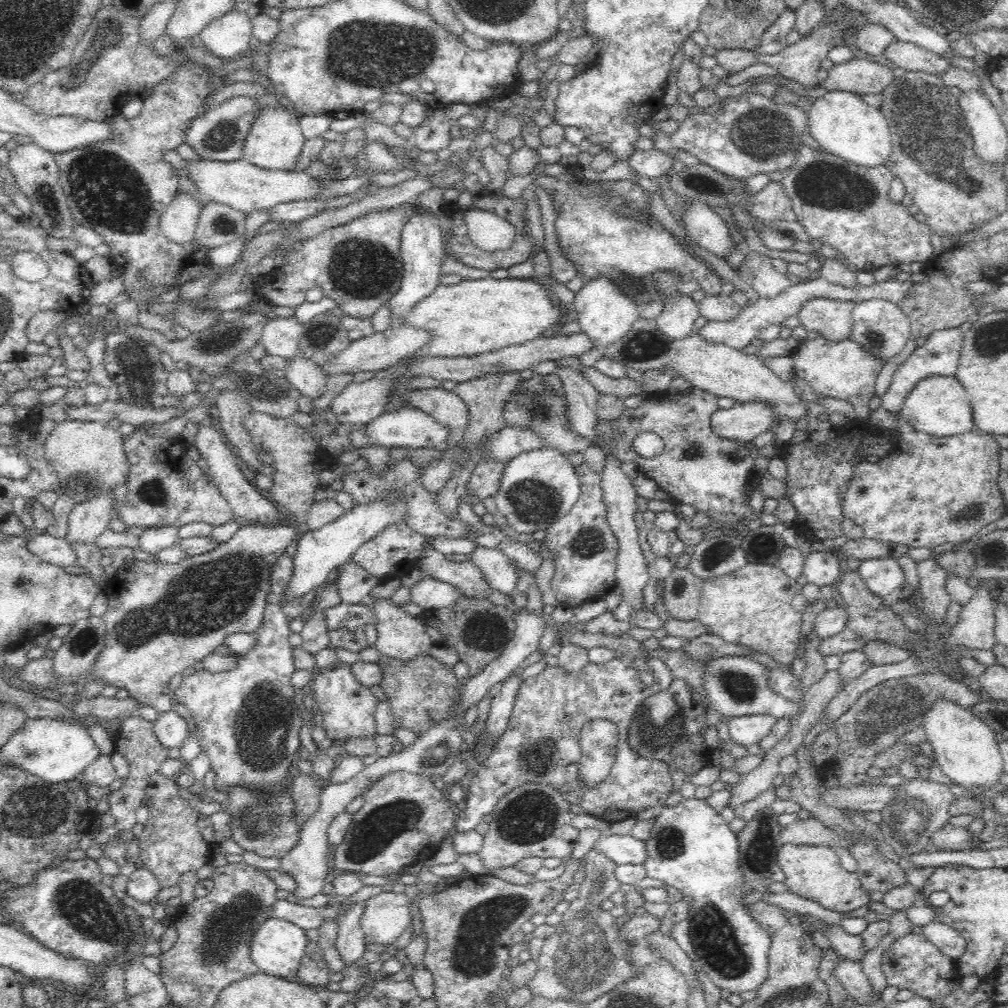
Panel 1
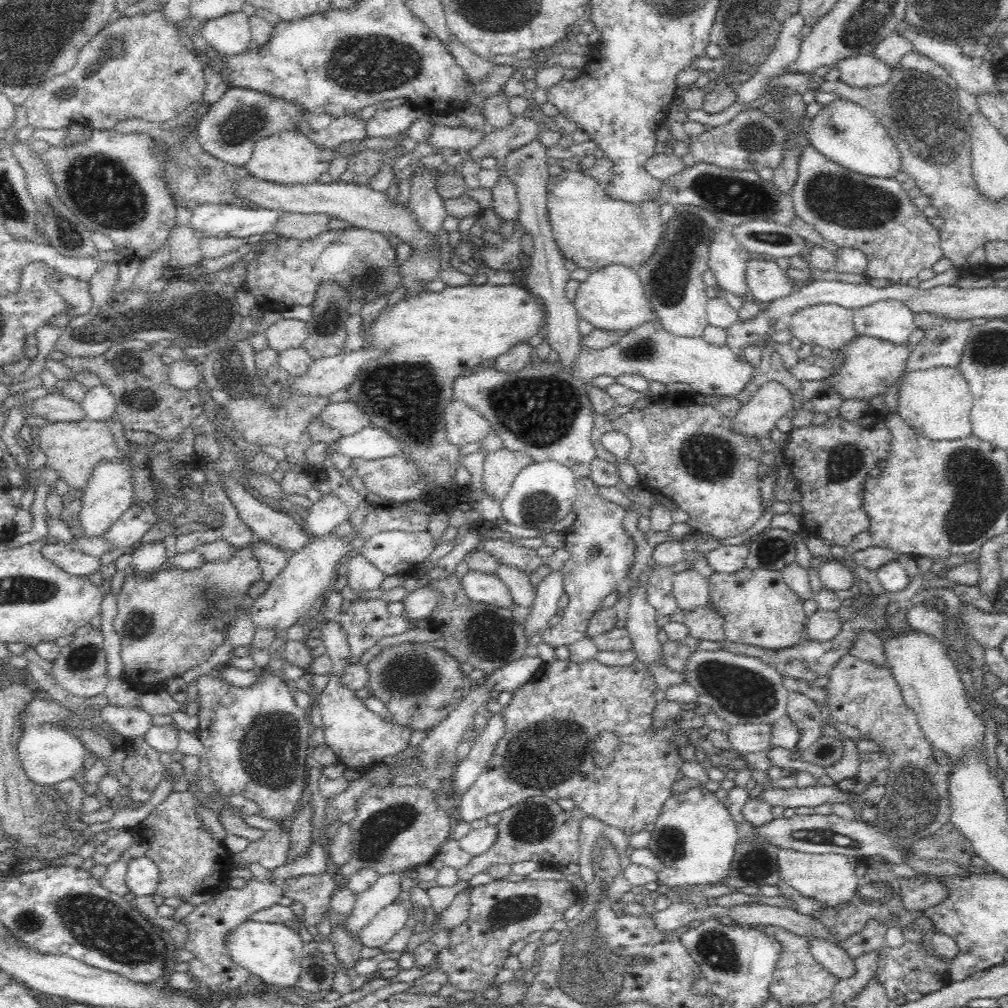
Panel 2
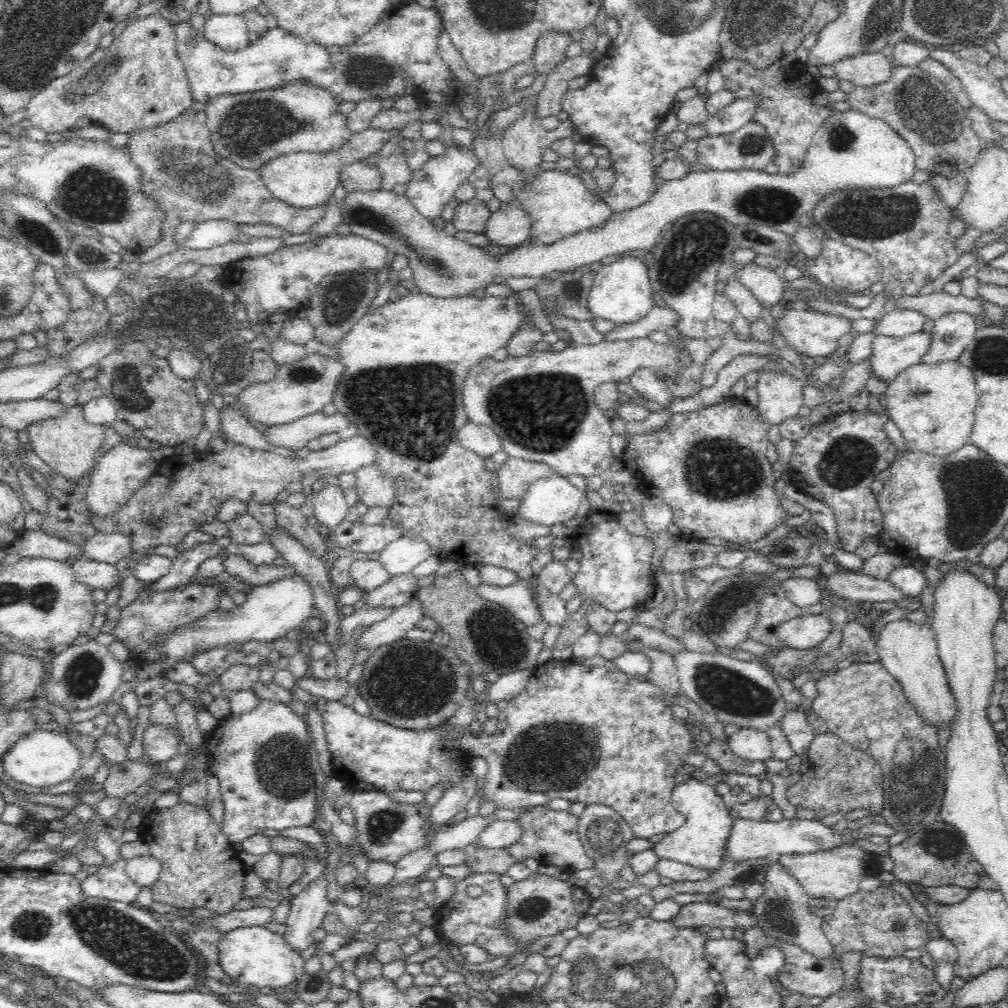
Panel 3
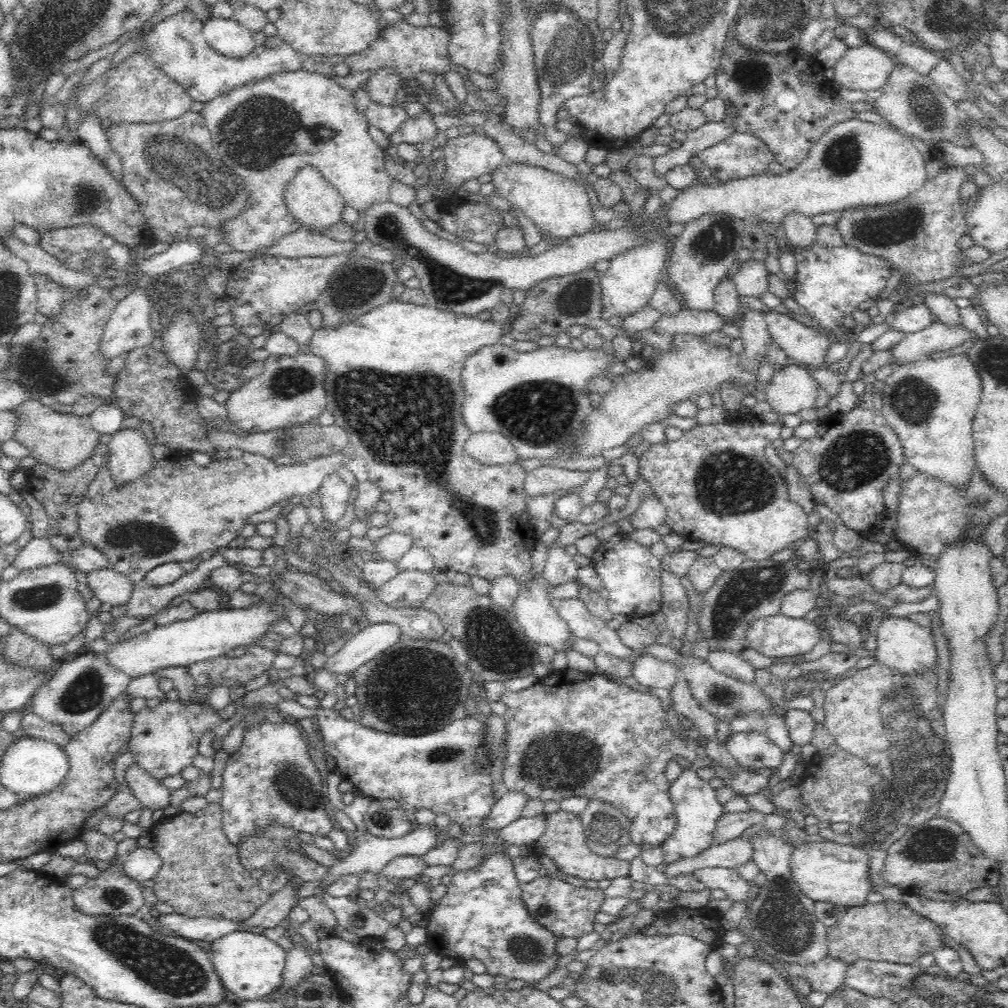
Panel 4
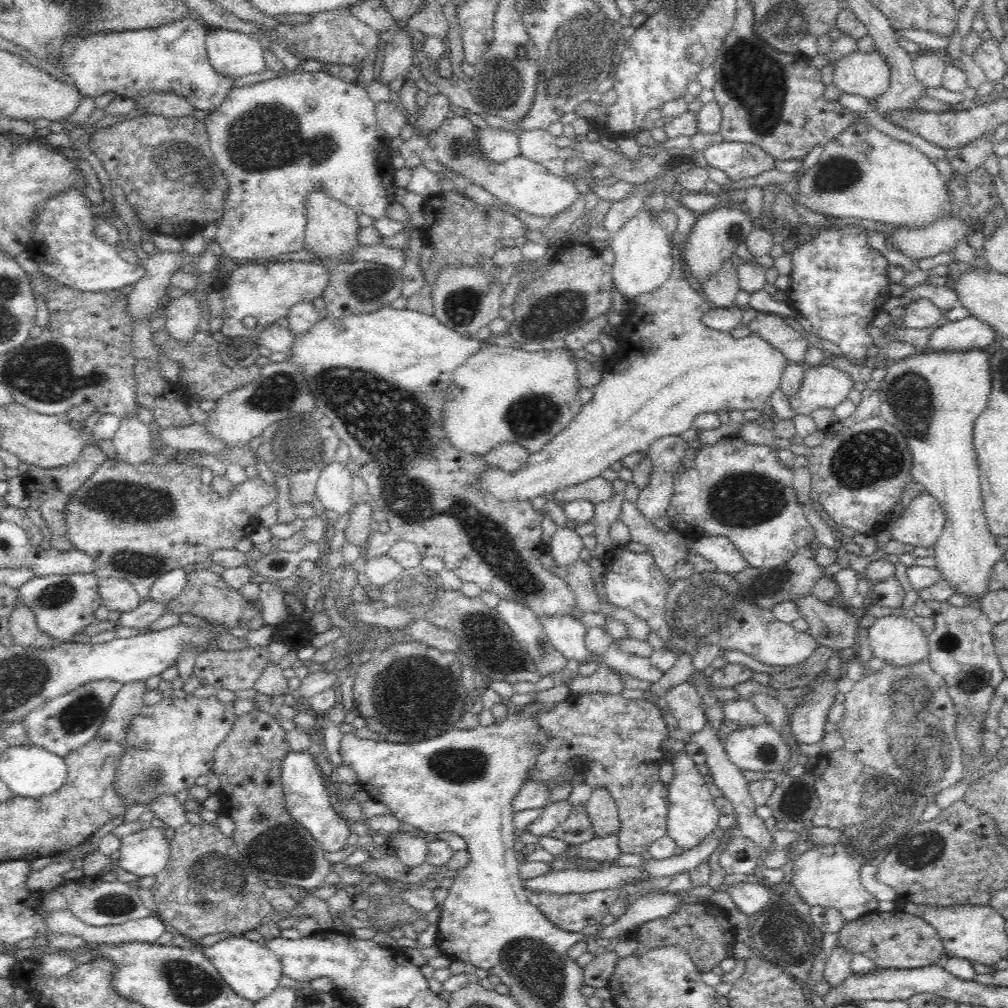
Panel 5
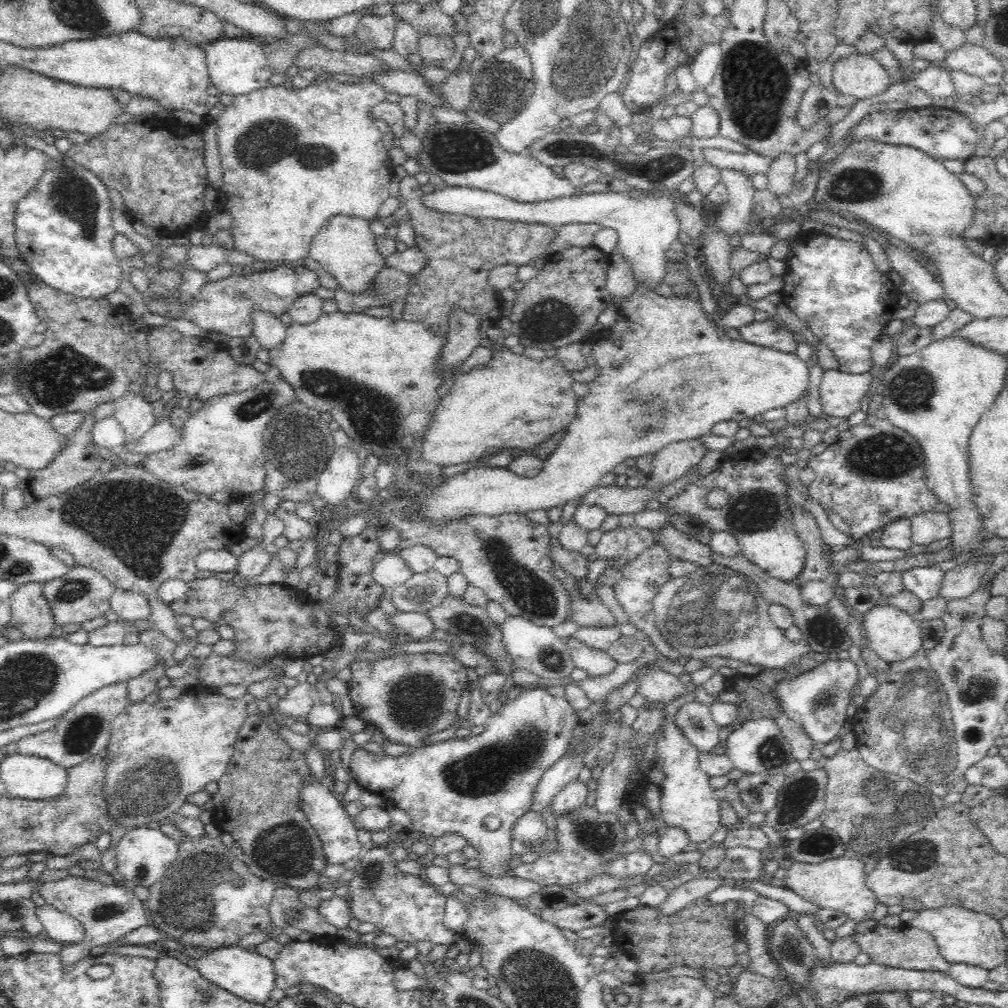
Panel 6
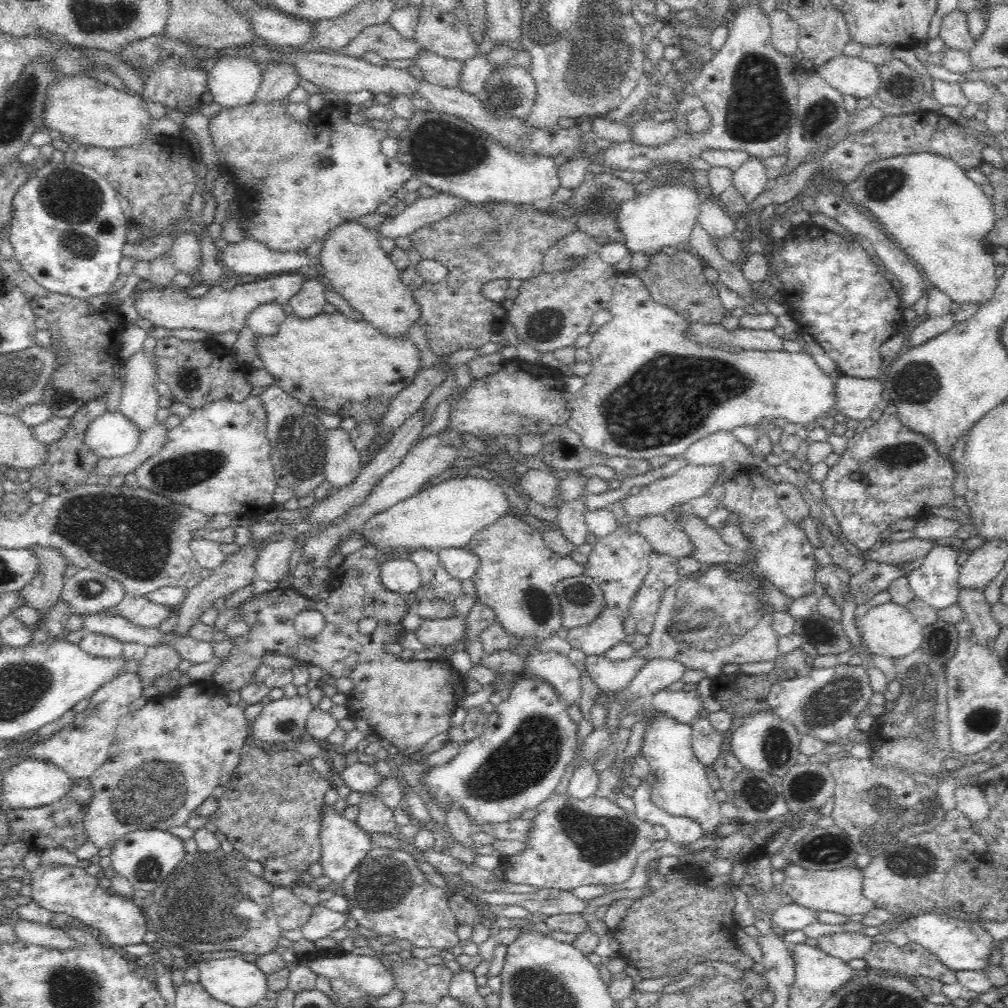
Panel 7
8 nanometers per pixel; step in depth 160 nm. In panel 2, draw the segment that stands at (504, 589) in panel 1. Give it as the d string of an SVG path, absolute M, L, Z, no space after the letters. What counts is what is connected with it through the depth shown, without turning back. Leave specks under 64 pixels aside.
M499 563L496 575L509 588L515 604L528 610L533 607L537 586L529 581L528 573Z

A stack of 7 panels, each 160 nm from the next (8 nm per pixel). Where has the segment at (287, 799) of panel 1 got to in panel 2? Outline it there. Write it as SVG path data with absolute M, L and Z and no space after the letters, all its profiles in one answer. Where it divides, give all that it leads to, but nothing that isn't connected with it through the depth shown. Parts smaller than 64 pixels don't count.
M288 829L265 831L260 840L251 841L246 850L236 853L233 857L233 866L242 868L246 864L260 864L266 870L274 870L286 863L286 854L290 846Z

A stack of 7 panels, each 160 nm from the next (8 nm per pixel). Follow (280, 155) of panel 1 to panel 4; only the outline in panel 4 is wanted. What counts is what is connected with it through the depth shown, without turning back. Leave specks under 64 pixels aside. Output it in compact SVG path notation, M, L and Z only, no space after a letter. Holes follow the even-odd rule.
M424 104L423 110L418 116L408 117L399 129L389 136L391 144L397 146L406 142L406 144L414 144L419 148L429 140L434 140L438 133L435 116ZM304 167L296 173L288 190L284 192L284 202L302 228L311 234L325 235L328 230L344 222L344 208L346 208L344 200L314 167Z

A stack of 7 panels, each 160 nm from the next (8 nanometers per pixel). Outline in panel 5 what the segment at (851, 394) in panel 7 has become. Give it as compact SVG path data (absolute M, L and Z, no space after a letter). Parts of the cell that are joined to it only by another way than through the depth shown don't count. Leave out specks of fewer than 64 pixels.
M829 364L809 366L801 389L789 401L797 415L811 415L818 408L834 410L848 399L848 394L856 388L854 383L849 373Z

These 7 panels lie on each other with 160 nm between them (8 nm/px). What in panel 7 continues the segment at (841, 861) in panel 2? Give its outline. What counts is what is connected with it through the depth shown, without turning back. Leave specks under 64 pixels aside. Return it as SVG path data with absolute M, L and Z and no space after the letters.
M788 864L784 871L785 881L778 887L791 894L791 898L800 906L847 917L866 915L874 910L875 904L862 894L862 873L858 866L838 870L806 870L797 864Z

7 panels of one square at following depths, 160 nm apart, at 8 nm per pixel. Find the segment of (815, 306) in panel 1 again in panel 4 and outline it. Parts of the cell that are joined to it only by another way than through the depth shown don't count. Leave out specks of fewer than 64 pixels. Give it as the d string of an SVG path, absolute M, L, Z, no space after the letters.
M777 311L764 313L772 343L786 353L789 360L804 367L824 367L824 356L832 344L827 334L808 328Z

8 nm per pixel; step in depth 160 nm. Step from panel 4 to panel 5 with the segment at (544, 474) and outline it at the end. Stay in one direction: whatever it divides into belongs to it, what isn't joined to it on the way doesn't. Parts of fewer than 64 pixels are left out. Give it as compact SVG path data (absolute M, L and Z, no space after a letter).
M596 477L582 484L556 491L554 502L568 504L575 500L588 500L592 504L600 504L612 498L614 494L613 483L602 477Z

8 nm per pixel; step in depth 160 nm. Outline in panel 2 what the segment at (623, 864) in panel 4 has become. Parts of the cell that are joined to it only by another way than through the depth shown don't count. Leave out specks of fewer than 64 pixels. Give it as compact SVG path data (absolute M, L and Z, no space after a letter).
M546 796L530 798L500 814L494 846L485 854L473 856L466 866L456 868L456 874L460 881L469 881L476 874L485 872L490 864L512 866L517 862L534 861L540 863L541 868L552 870L558 870L568 864L578 864L580 824L570 811L562 810L554 800Z

